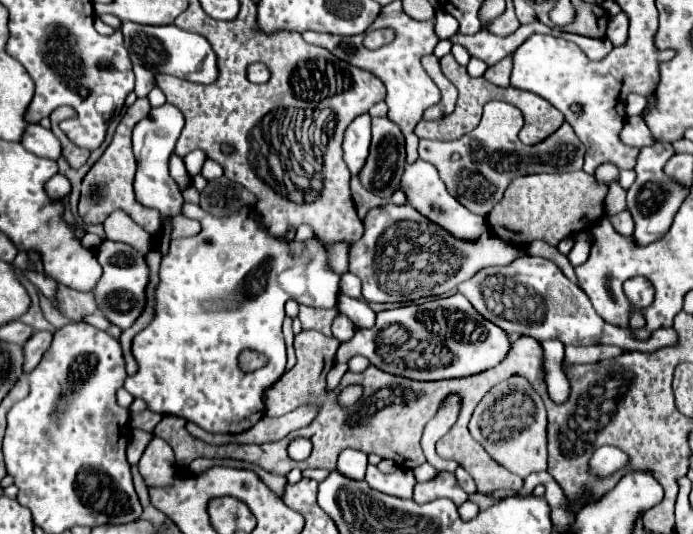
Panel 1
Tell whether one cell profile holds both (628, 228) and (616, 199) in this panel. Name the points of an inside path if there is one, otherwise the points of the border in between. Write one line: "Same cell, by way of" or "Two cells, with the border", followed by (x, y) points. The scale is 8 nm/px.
Two cells, with the border (610, 217), (620, 214), (623, 210), (626, 209)

